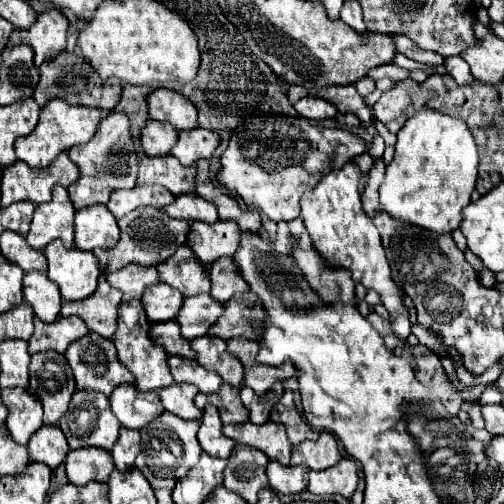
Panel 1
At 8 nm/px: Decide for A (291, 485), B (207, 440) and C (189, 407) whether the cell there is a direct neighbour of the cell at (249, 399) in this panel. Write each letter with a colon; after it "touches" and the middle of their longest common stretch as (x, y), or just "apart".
A: apart
B: apart
C: apart

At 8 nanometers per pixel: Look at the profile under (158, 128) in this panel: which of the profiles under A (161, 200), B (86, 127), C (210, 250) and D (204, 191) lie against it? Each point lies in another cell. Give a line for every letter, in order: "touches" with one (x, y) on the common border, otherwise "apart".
A: apart
B: apart
C: apart
D: apart

